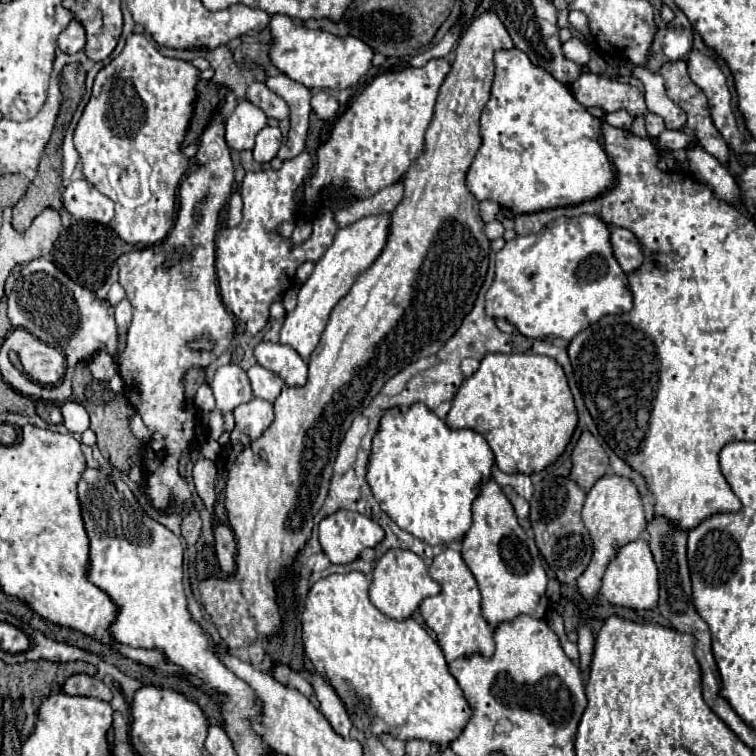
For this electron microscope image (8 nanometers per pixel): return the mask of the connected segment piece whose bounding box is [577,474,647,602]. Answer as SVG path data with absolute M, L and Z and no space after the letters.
M617 474L603 476L593 484L593 488L587 492L587 500L585 500L581 516L593 538L593 560L591 560L589 568L579 576L577 586L579 586L579 592L583 594L583 598L587 598L589 602L597 602L603 570L607 568L611 554L615 554L615 550L619 550L619 546L623 546L623 542L631 542L631 540L639 538L639 534L643 532L643 526L647 524L647 518L645 518L643 500L641 500L637 486L629 478L617 476Z

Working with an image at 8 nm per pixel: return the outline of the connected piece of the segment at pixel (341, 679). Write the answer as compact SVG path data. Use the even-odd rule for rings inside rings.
M349 572L325 576L309 588L299 616L305 654L313 662L315 670L337 690L357 730L375 736L393 734L401 740L421 738L437 746L451 744L461 734L467 718L471 718L471 710L455 678L451 678L447 670L439 644L433 642L413 618L393 620L379 612L369 600L369 586L371 580L363 572Z

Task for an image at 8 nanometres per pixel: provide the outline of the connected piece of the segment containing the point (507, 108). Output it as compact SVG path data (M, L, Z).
M499 50L495 54L495 80L491 98L481 114L483 144L467 172L467 188L483 202L493 200L515 214L541 212L549 208L575 206L605 194L615 184L615 170L597 140L599 120L575 102L571 90L531 64L521 50Z

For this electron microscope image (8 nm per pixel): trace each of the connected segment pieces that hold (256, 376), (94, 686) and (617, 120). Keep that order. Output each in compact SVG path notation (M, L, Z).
M259 364L251 366L247 370L247 376L249 376L249 382L253 386L253 394L257 398L267 400L267 402L273 402L279 396L281 388L283 388L283 380L277 374L273 374L271 370L267 370Z
M75 674L75 676L67 678L63 692L69 696L93 696L93 698L99 698L105 702L113 700L111 690L99 678L93 678L87 674Z
M617 110L617 112L611 112L605 116L605 122L615 126L615 128L623 128L623 130L629 130L631 124L633 124L633 116L625 110Z

